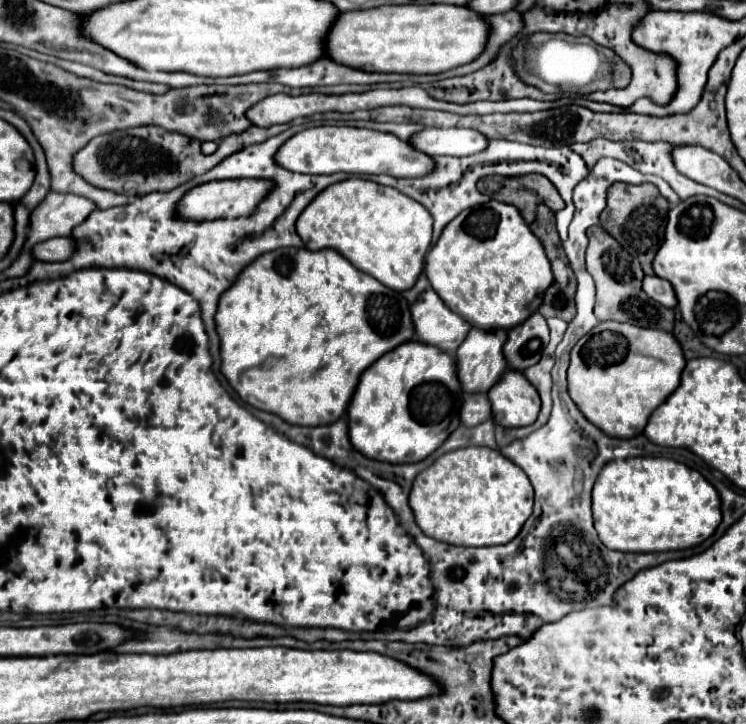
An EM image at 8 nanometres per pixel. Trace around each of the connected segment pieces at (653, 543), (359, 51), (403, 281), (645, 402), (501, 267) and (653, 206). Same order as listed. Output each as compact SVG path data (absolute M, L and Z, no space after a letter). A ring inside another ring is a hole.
M662 457L606 463L594 485L592 511L600 541L626 553L688 549L706 541L722 521L716 489L696 469Z
M384 5L368 11L342 13L328 33L328 57L380 73L442 73L484 53L488 23L470 7L456 5Z
M346 179L326 187L300 213L296 231L310 251L336 249L356 269L372 275L394 291L406 291L424 269L424 255L432 239L432 215L412 197L364 179Z
M604 321L574 345L568 393L592 425L610 437L630 439L644 431L652 411L680 385L684 365L682 349L672 333Z
M488 201L486 205L466 209L452 223L448 223L438 243L430 249L426 257L426 275L434 291L452 311L462 315L462 319L470 325L486 331L508 331L524 323L532 313L540 309L540 303L544 301L544 291L552 283L552 267L548 263L548 257L544 255L542 243L532 235L518 209L500 201Z
M614 183L608 189L606 197L606 209L600 215L600 225L616 237L616 241L634 257L640 259L642 269L646 275L654 275L652 259L656 251L662 245L664 239L664 227L666 227L666 215L668 215L668 201L658 193L658 189L652 183L642 185L626 185L626 183Z

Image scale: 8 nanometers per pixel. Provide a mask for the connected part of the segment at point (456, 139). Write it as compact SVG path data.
M426 127L424 131L416 133L410 143L424 151L430 157L452 155L452 157L466 157L476 155L476 151L484 151L488 147L488 139L478 131L464 131L464 129L434 129Z

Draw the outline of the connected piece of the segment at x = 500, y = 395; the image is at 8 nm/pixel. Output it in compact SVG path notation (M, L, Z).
M506 371L504 379L488 391L492 403L492 421L500 427L526 427L536 421L540 397L532 383L520 371Z

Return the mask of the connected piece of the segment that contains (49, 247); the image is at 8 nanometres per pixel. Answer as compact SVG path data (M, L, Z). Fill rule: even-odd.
M56 237L56 239L48 239L44 243L38 243L34 247L34 257L36 261L64 261L68 259L68 255L72 255L72 251L76 251L76 241L74 237Z

